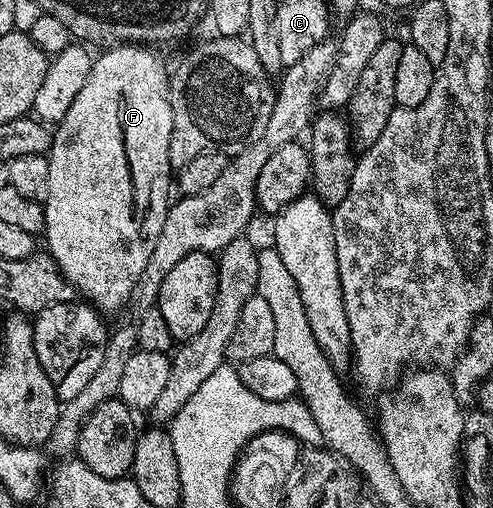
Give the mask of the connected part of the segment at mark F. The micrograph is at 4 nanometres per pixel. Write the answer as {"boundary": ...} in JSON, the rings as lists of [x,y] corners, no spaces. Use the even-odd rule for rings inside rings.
{"boundary":[[[116,44],[104,49],[103,54],[91,63],[89,80],[85,80],[81,92],[77,92],[69,112],[54,127],[51,136],[51,149],[46,156],[49,160],[49,196],[43,207],[45,212],[46,249],[52,260],[61,268],[61,272],[75,285],[76,291],[90,305],[100,311],[119,310],[128,305],[133,288],[137,288],[137,280],[141,280],[141,272],[145,272],[145,264],[149,264],[149,256],[153,256],[153,248],[157,245],[157,236],[161,236],[161,224],[165,224],[165,216],[169,209],[167,193],[173,190],[173,167],[169,160],[169,140],[173,132],[173,108],[171,107],[171,87],[169,85],[169,70],[163,67],[163,62],[154,54],[154,49],[143,44]]]}

